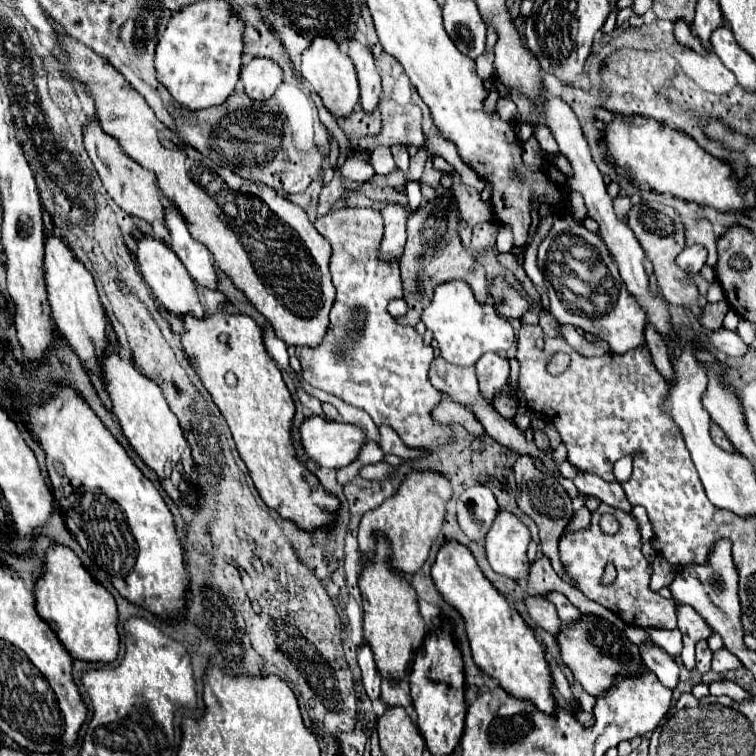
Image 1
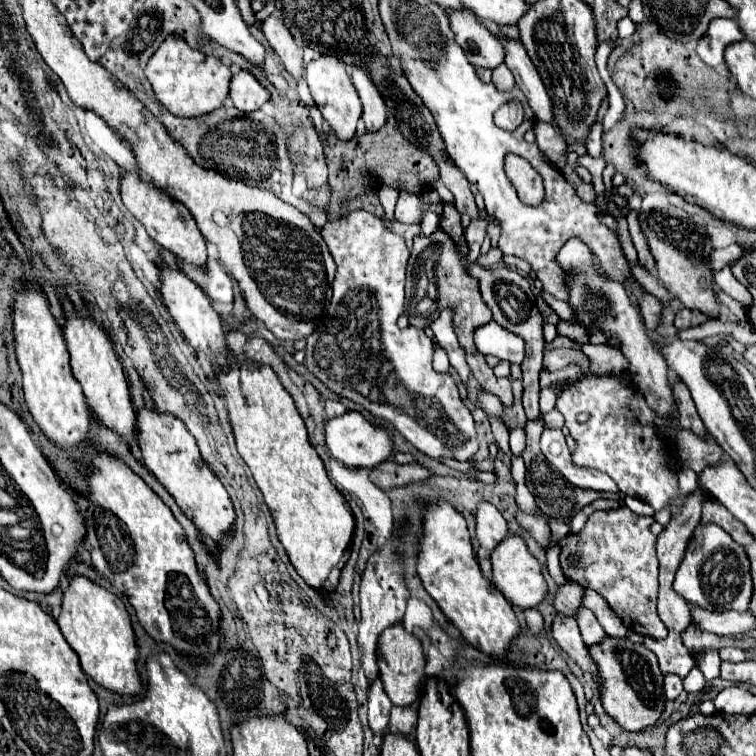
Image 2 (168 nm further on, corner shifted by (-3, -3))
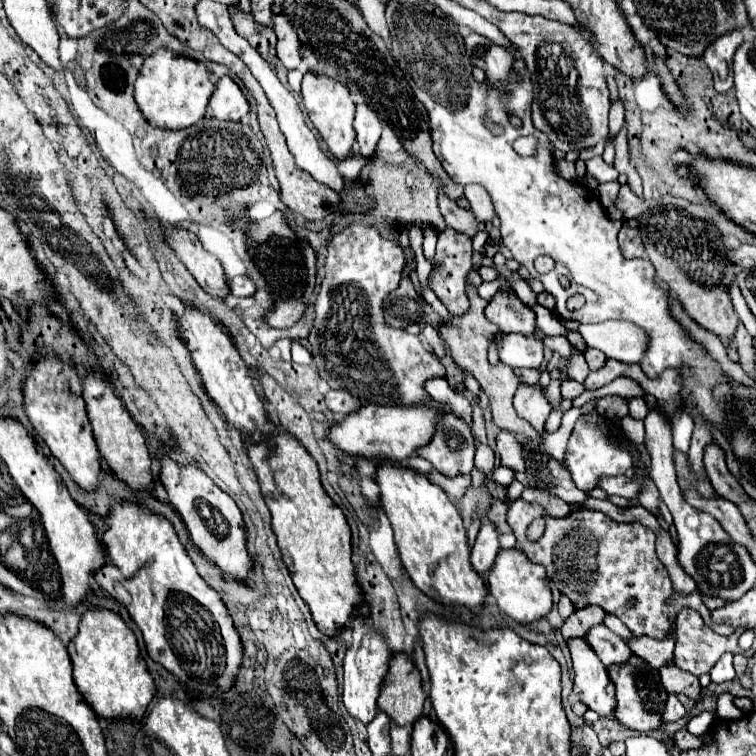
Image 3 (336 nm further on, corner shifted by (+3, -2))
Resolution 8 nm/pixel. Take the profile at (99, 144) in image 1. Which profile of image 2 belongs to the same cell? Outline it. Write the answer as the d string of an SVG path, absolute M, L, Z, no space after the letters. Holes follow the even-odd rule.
M121 169L121 179L119 179L119 193L121 193L121 201L125 205L125 209L145 225L147 233L165 249L173 251L177 257L193 263L195 267L201 267L207 259L207 249L205 249L205 239L197 227L197 223L193 221L193 217L189 215L189 211L185 211L185 207L181 203L175 203L165 191L161 191L159 187L155 187L151 181L141 179L135 173L123 171Z

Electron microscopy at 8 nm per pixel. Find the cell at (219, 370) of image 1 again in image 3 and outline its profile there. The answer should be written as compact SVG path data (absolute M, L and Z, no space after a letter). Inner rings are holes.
M275 432L273 438L277 442L275 450L269 450L267 442L253 444L247 440L247 454L271 510L273 532L293 584L307 602L315 626L327 636L337 636L351 612L363 602L363 590L351 562L351 530L341 508L323 490L315 460L297 438L285 432Z

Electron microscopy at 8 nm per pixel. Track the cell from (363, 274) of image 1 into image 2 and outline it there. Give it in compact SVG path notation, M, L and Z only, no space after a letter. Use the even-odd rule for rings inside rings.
M363 209L351 211L335 221L327 221L319 233L335 259L337 273L329 311L321 327L307 337L305 367L337 395L365 407L373 417L381 417L391 423L421 453L429 457L451 457L457 461L473 459L477 451L475 423L459 395L457 381L453 375L441 375L433 369L433 343L423 329L397 327L397 317L405 309L403 287L409 259L405 241L391 233L377 215Z

